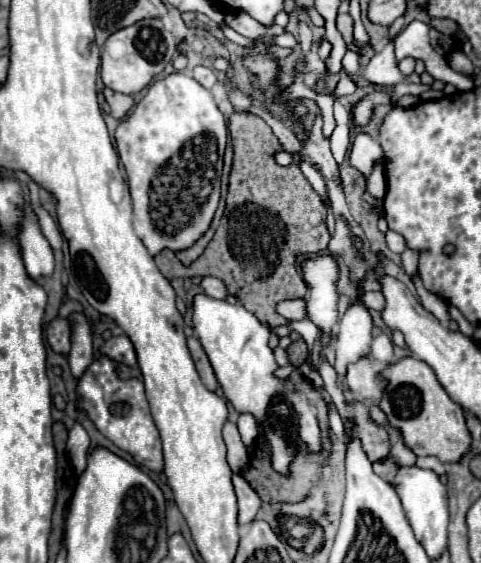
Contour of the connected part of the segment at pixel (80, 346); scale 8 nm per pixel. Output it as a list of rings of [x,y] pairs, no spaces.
[[[72,314],[68,316],[68,320],[72,322],[72,350],[68,360],[70,360],[72,376],[78,378],[86,370],[86,366],[92,362],[94,346],[92,346],[92,336],[90,336],[86,318],[82,314]]]

